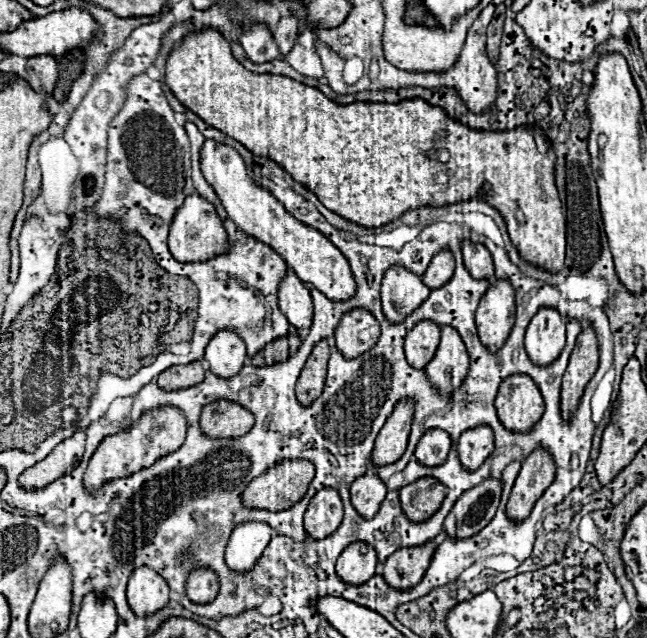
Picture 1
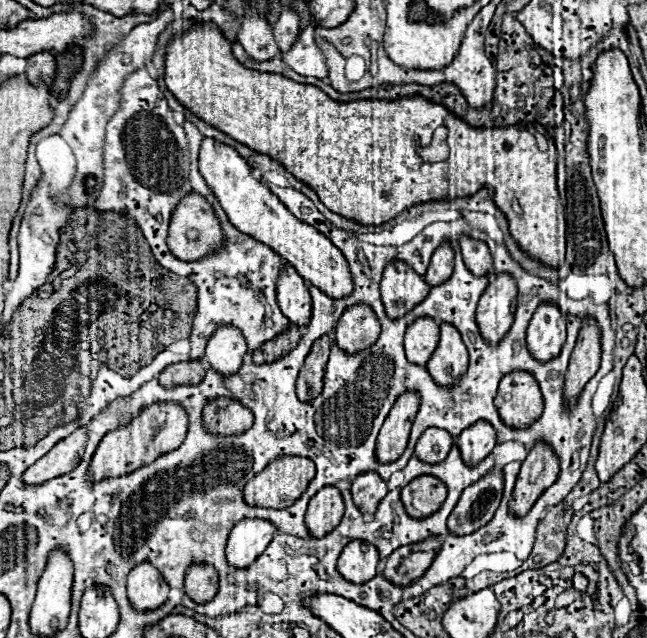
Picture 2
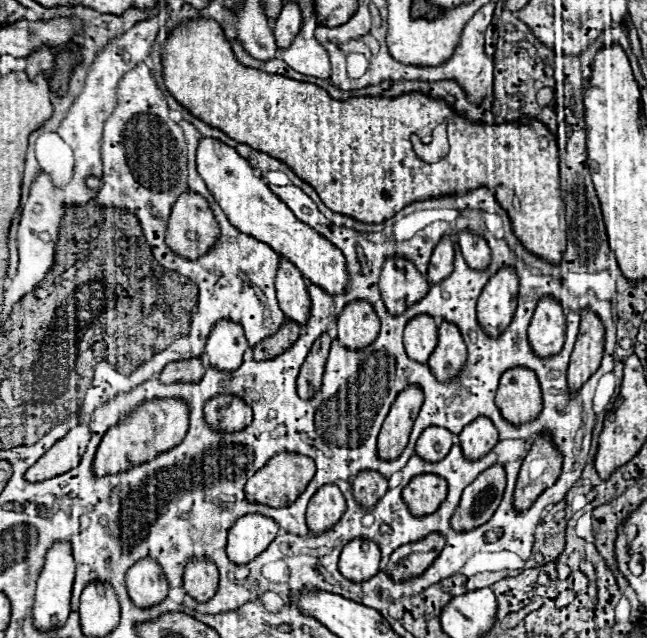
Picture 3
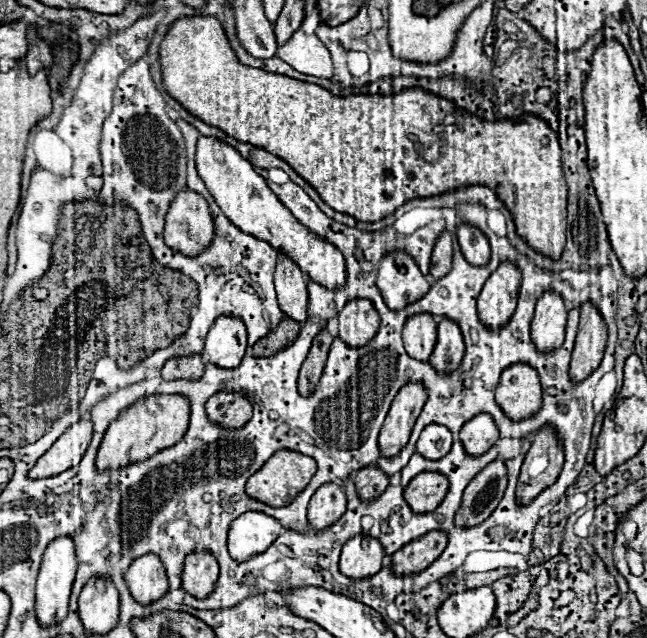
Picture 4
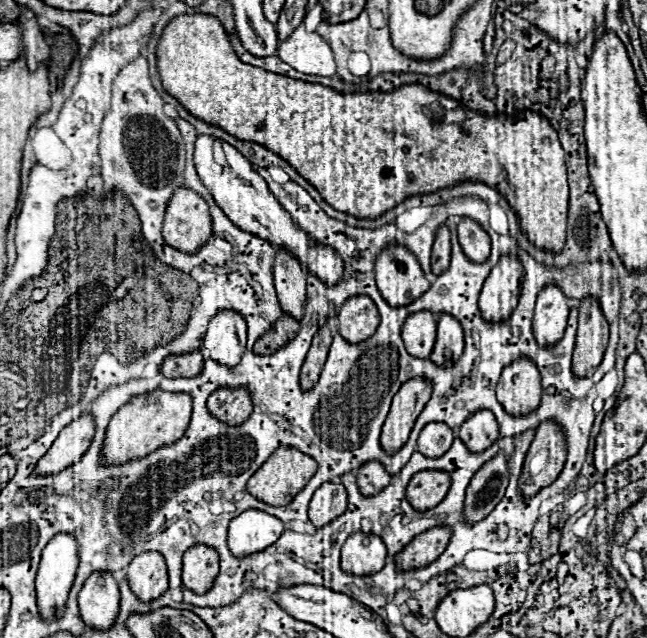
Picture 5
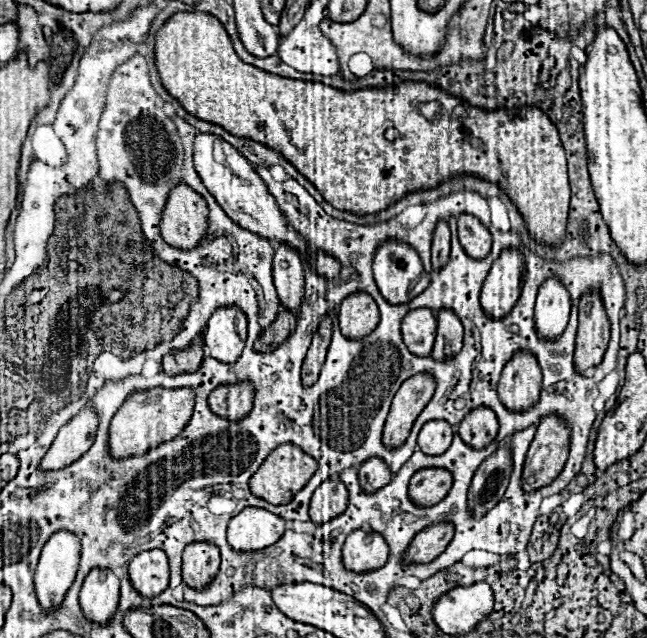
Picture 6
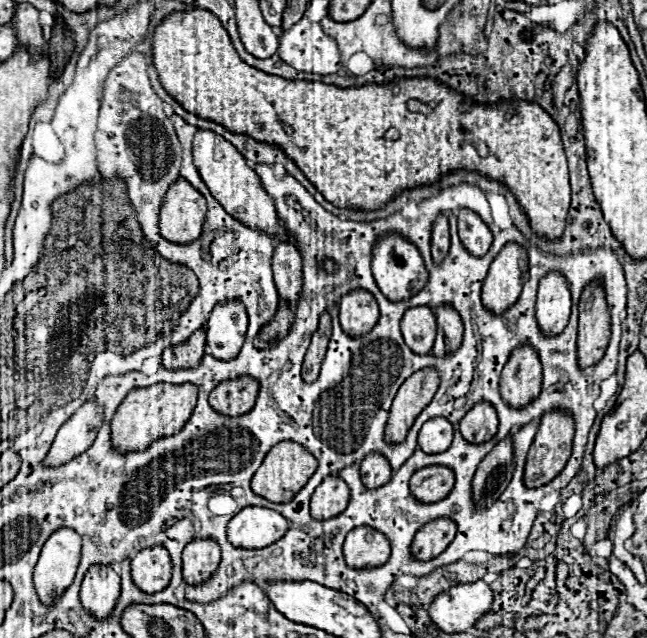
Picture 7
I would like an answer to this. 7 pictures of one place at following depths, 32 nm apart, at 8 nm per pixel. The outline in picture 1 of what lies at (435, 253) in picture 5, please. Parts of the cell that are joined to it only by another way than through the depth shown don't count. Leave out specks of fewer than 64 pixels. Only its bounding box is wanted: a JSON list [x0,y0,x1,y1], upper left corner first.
[422,248,454,288]

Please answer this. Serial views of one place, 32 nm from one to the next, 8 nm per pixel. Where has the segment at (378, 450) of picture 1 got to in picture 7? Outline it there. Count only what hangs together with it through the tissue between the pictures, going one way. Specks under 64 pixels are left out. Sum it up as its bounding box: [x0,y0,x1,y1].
[386,368,440,442]

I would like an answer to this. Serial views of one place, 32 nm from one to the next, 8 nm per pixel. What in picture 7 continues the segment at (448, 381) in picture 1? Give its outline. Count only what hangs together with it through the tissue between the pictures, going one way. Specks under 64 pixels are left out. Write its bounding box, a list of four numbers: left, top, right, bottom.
[432,304,464,356]

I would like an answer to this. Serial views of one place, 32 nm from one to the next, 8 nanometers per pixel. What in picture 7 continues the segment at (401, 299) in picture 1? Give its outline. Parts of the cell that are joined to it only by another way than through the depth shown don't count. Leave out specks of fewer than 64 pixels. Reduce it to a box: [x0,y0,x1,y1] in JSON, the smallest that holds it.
[372,232,428,300]

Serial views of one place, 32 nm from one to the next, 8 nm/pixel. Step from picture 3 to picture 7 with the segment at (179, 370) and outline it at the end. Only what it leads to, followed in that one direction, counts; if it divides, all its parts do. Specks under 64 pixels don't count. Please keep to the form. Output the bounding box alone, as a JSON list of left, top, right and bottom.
[162,330,206,368]

